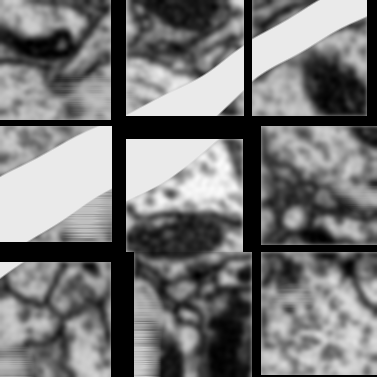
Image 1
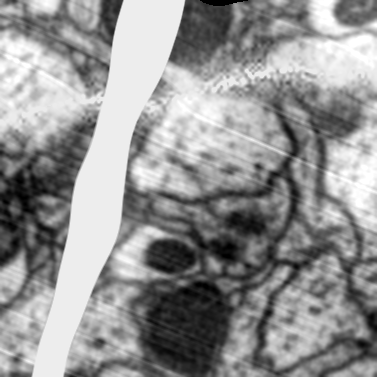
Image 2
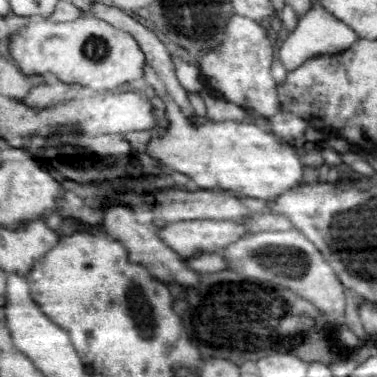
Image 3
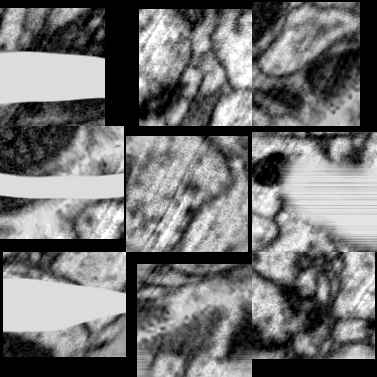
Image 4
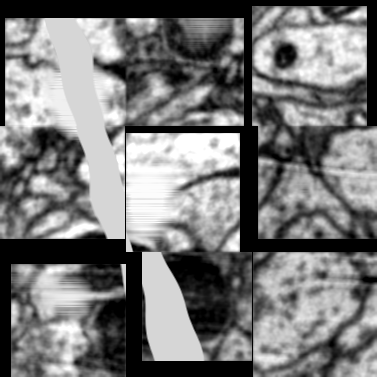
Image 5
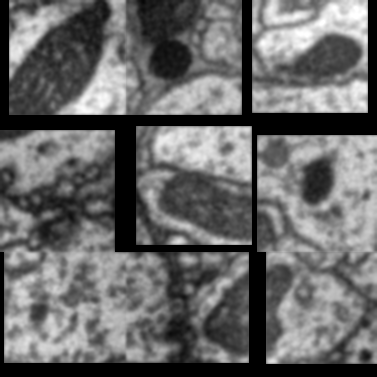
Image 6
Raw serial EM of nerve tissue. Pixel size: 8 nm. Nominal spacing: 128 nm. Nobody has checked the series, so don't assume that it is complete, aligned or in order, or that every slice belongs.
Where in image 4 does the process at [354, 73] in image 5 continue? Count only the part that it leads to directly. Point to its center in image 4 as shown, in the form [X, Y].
[259, 174]

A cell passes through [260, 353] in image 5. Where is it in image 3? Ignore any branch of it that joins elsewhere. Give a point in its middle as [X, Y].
[121, 320]

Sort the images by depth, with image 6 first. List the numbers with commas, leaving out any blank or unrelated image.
6, 1, 2, 5, 3, 4

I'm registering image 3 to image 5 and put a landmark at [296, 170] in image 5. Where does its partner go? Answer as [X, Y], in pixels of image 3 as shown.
[107, 189]

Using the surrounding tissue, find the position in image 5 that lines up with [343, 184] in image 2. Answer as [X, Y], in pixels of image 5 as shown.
[335, 165]

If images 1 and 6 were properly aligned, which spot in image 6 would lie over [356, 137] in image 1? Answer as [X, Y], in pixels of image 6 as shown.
[53, 106]

